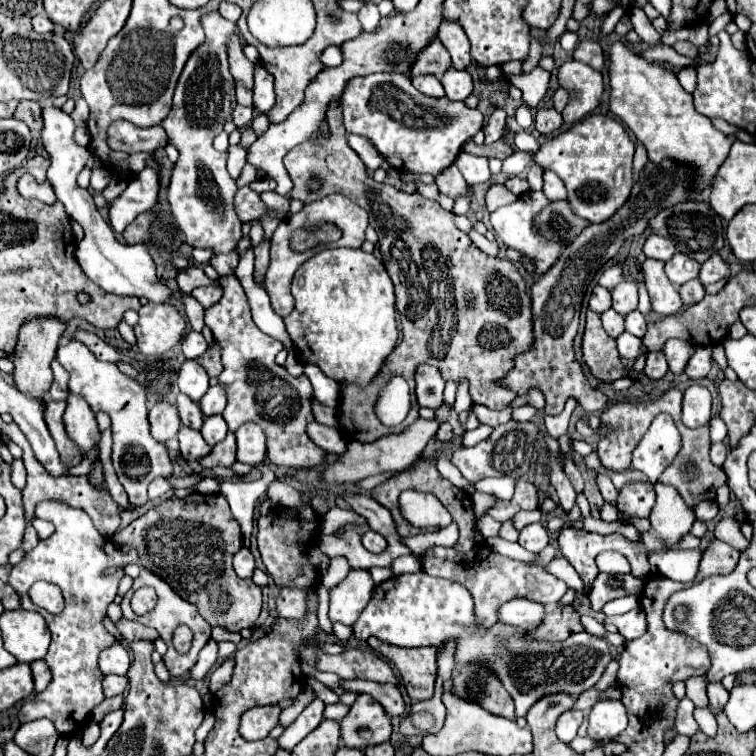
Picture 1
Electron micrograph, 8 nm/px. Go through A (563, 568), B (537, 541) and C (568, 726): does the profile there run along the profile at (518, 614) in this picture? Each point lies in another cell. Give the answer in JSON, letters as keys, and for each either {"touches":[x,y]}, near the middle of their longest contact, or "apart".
{"A":"apart","B":"apart","C":"apart"}

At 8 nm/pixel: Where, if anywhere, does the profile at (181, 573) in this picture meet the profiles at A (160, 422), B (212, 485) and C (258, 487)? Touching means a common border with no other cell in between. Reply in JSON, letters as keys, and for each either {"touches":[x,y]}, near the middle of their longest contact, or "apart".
{"A":"apart","B":{"touches":[207,494]},"C":{"touches":[233,517]}}

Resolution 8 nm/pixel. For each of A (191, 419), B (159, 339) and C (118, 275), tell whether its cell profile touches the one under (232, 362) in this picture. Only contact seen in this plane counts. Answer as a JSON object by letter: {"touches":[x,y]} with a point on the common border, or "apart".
{"A":"apart","B":"apart","C":{"touches":[204,317]}}

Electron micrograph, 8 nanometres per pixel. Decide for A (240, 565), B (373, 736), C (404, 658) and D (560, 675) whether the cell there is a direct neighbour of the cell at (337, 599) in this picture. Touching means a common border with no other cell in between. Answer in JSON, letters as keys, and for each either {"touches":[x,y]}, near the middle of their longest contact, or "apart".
{"A":"apart","B":"apart","C":"apart","D":{"touches":[365,606]}}

